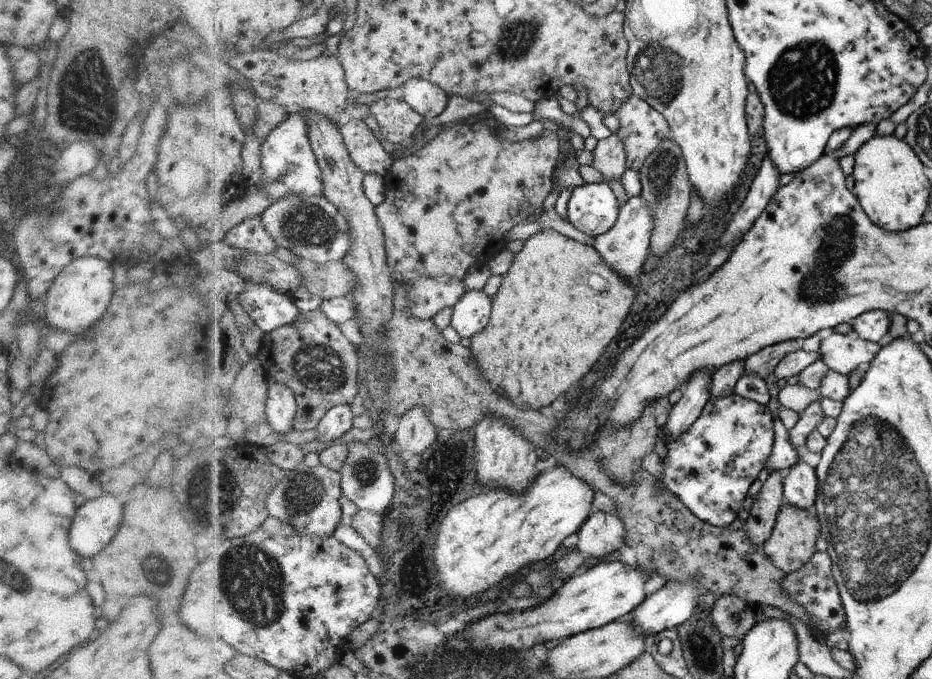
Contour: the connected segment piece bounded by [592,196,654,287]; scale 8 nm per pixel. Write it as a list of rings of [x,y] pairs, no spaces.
[[[642,196],[630,197],[625,204],[622,204],[615,226],[604,235],[594,237],[592,247],[597,249],[606,260],[606,264],[610,264],[610,268],[614,268],[614,272],[618,272],[618,276],[622,276],[624,280],[637,287],[649,256],[653,228],[654,214],[650,212],[650,204]]]

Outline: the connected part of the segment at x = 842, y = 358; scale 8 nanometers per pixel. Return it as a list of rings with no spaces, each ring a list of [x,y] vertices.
[[[834,332],[821,340],[819,346],[820,359],[842,375],[849,376],[860,364],[868,364],[878,354],[878,350],[887,344],[886,336],[879,342],[870,342],[859,338],[854,333],[838,334]]]

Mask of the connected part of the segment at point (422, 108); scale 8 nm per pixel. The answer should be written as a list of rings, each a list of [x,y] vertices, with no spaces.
[[[422,78],[408,80],[399,93],[405,101],[427,120],[436,118],[446,112],[452,97],[442,86]]]

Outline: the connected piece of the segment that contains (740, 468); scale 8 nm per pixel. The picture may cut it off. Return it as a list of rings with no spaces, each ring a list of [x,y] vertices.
[[[730,394],[725,398],[711,398],[704,406],[702,413],[690,430],[676,442],[666,444],[666,457],[662,460],[662,472],[654,476],[654,484],[658,488],[664,488],[672,492],[696,518],[701,522],[714,526],[715,528],[726,529],[738,516],[738,510],[742,508],[742,502],[748,494],[748,488],[758,478],[762,466],[767,463],[768,456],[772,452],[774,442],[774,424],[772,414],[764,410],[758,402],[747,400]]]

